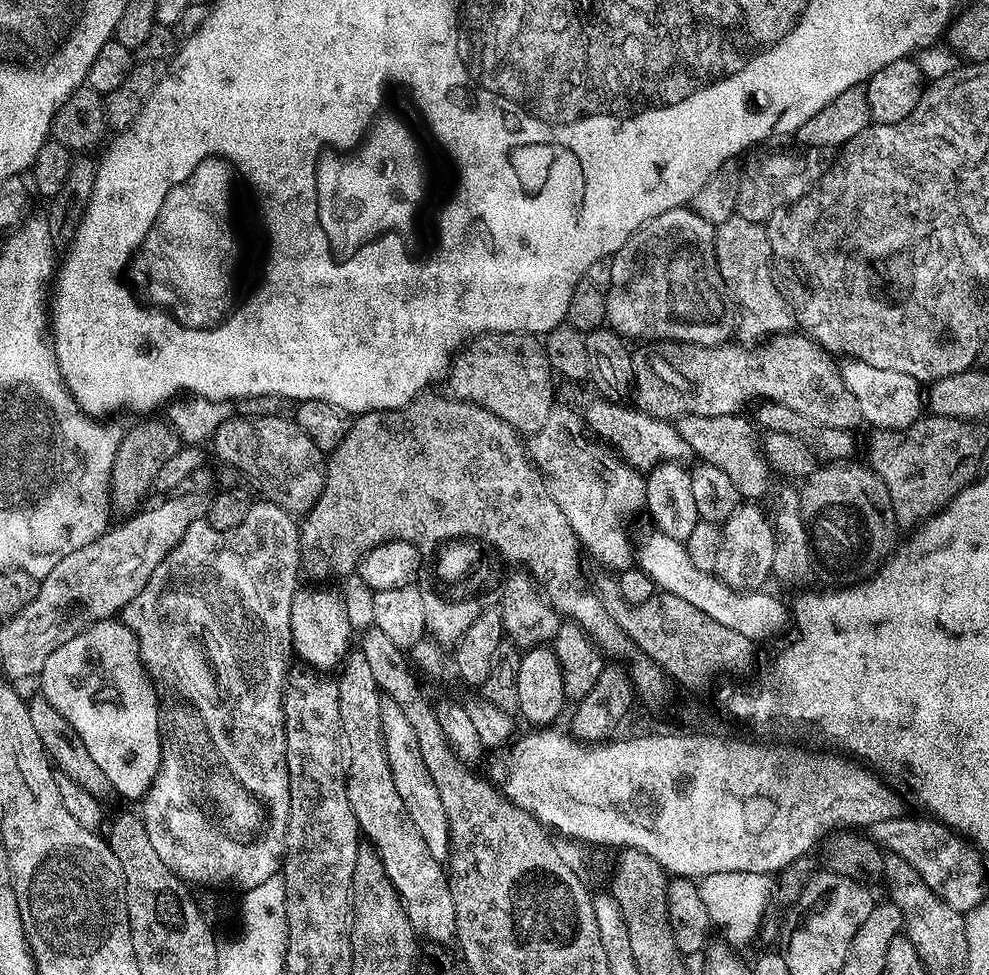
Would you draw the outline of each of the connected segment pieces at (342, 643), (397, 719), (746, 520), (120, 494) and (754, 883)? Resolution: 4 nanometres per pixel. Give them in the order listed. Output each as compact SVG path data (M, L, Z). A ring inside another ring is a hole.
M330 586L297 589L291 603L291 636L293 653L301 663L318 670L339 667L349 655L354 629L348 617L345 598L339 589Z
M387 698L380 702L380 722L382 738L386 750L386 762L390 762L390 774L394 774L394 786L402 797L402 806L406 806L406 814L418 826L418 834L422 834L422 842L438 858L448 855L448 815L442 806L442 798L438 794L438 786L434 786L434 778L430 778L430 770L426 770L426 761L422 758L422 749L418 746L418 738L410 721L402 711L398 702Z
M744 502L725 520L722 534L722 550L718 550L715 576L737 590L760 590L772 576L774 566L774 538L776 529L772 527L769 513L756 508L755 503Z
M144 418L141 424L133 426L129 432L125 431L120 438L118 454L114 454L112 467L112 491L110 497L113 509L117 513L132 514L145 503L148 491L153 491L158 470L162 470L162 462L174 458L176 451L182 447L182 441L177 436L172 425L163 419ZM141 503L141 504L140 504ZM140 504L140 505L139 505Z
M727 872L699 877L702 903L710 914L713 925L725 941L733 946L748 944L760 932L760 923L768 912L772 900L773 877L766 872Z

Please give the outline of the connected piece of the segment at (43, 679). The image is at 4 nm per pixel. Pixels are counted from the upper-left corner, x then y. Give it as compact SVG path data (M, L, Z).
M119 619L103 620L90 625L82 634L70 638L70 642L62 642L50 658L46 658L46 666L42 666L38 677L39 691L78 730L82 742L86 742L86 750L90 750L90 758L98 762L102 768L124 768L124 772L107 772L113 789L121 792L128 800L139 801L140 788L149 788L148 776L158 774L160 765L160 704L152 704L156 697L156 687L140 661L138 642L134 634Z

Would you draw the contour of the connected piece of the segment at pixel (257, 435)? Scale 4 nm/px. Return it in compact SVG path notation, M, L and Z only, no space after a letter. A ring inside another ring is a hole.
M287 415L282 416L240 416L227 420L218 428L216 435L210 441L211 447L216 447L216 452L223 463L238 466L252 479L253 485L260 488L263 499L285 508L293 514L306 514L318 502L324 489L324 469L326 467L325 453L320 451L314 442L310 442L310 434L298 426L295 419Z

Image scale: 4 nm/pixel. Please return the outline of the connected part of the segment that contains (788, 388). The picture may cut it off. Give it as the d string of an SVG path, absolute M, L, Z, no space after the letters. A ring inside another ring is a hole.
M787 332L777 333L776 335L773 335L768 342L770 343L770 348L748 349L736 343L737 342L727 342L724 344L716 344L712 347L706 347L702 344L686 343L681 340L656 340L647 341L641 343L640 345L637 345L631 351L631 370L635 390L634 398L642 398L642 394L654 394L654 396L658 396L658 382L654 380L654 374L656 374L656 378L658 378L658 368L656 368L656 366L658 366L658 362L662 362L662 364L668 364L668 366L673 367L673 369L677 370L677 372L680 372L682 375L684 375L684 377L688 378L688 380L692 382L692 384L698 386L698 392L700 392L702 396L706 396L706 398L708 398L708 402L702 402L702 404L700 404L700 410L702 410L703 417L720 417L735 415L736 413L743 411L743 407L746 404L756 400L755 402L776 403L787 406L790 408L790 410L794 410L795 413L802 414L803 417L806 417L811 423L814 423L819 427L838 428L844 431L849 431L856 429L855 427L859 423L863 423L864 415L862 414L862 409L860 409L859 407L858 398L856 398L855 395L847 389L846 382L841 376L839 363L835 360L835 357L831 353L821 348L821 346L817 344L815 340L809 339L808 336L800 332Z

